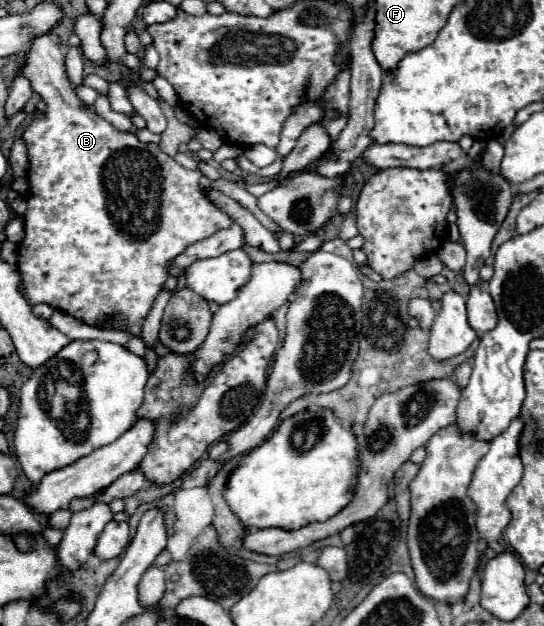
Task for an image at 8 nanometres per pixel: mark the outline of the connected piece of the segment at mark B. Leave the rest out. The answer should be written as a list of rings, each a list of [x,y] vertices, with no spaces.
[[[43,34],[43,38],[35,38],[35,42],[31,42],[31,50],[25,50],[23,54],[27,54],[27,66],[23,66],[23,74],[27,74],[27,80],[31,82],[31,88],[41,94],[41,98],[47,102],[47,110],[45,110],[45,118],[33,120],[29,124],[29,128],[23,132],[23,140],[29,148],[29,194],[27,194],[27,212],[23,214],[25,218],[25,238],[19,242],[17,248],[17,268],[23,276],[23,294],[27,296],[27,300],[31,304],[49,304],[57,310],[63,310],[71,316],[75,316],[77,320],[91,324],[91,326],[101,326],[105,322],[111,322],[117,328],[123,330],[131,330],[133,334],[141,336],[141,322],[145,320],[147,312],[153,306],[153,300],[157,298],[157,294],[163,290],[163,282],[167,280],[167,272],[165,272],[165,264],[175,258],[177,254],[181,254],[187,246],[209,238],[211,234],[215,234],[217,230],[223,230],[227,226],[233,224],[231,218],[227,218],[227,214],[223,214],[205,194],[205,190],[201,190],[199,186],[199,178],[201,172],[199,170],[187,170],[181,164],[177,164],[171,156],[167,156],[165,152],[161,152],[161,148],[157,144],[141,144],[137,140],[135,134],[123,134],[117,132],[107,120],[103,120],[97,112],[93,112],[91,108],[85,108],[85,104],[77,98],[67,74],[65,74],[65,56],[59,48],[59,44],[53,40],[51,34]]]

